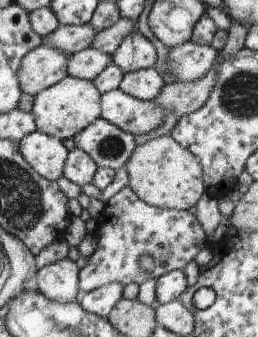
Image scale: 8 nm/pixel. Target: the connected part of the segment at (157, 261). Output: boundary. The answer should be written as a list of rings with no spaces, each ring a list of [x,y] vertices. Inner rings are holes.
[[[128,186],[114,194],[105,203],[103,210],[104,216],[100,220],[107,226],[96,236],[98,248],[88,258],[88,266],[79,270],[81,294],[114,281],[123,286],[129,283],[140,285],[172,270],[183,270],[188,262],[195,260],[195,256],[206,248],[207,239],[196,215],[190,214],[188,210],[162,210],[150,206],[142,202]],[[141,256],[152,257],[153,270],[147,271],[140,267]]]

